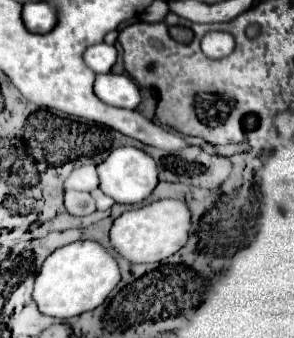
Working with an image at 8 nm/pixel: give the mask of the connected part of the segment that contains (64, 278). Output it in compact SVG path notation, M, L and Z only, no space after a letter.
M80 240L54 250L44 260L44 266L34 282L32 298L42 314L54 318L72 318L100 306L118 282L120 270L112 254L106 252L98 242Z

